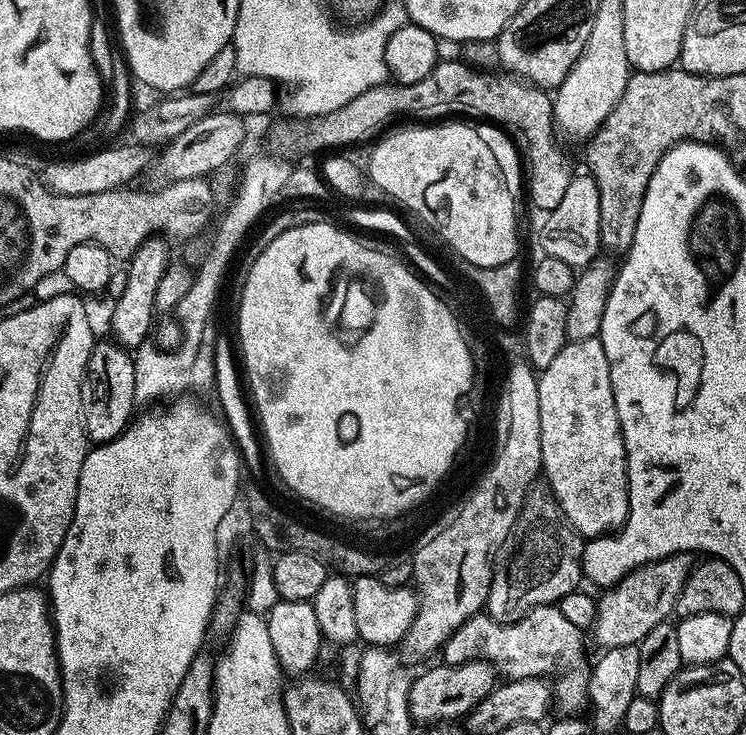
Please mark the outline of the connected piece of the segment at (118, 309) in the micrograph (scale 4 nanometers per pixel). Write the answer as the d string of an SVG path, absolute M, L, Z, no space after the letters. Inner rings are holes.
M153 238L142 242L142 246L127 261L128 277L124 280L124 289L112 308L112 333L111 339L121 348L135 350L149 339L154 328L152 319L158 316L156 307L156 295L158 294L158 282L162 282L164 273L170 267L168 261L169 241L164 238Z

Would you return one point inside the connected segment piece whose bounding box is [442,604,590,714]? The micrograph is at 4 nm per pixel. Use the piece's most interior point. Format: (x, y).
(542, 642)

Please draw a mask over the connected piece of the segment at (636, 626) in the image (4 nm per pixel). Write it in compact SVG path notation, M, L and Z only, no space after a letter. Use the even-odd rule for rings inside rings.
M679 552L627 572L611 590L605 591L596 601L596 622L590 629L601 649L639 645L654 626L665 623L675 613L678 594L682 594L693 567L693 553Z

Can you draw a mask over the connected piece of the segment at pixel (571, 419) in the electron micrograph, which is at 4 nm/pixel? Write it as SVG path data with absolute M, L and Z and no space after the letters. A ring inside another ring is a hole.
M599 338L594 340L573 340L564 345L564 349L546 366L538 376L538 410L542 410L542 469L546 487L552 492L552 499L560 505L565 520L584 538L595 538L615 533L626 522L628 517L628 459L624 449L622 430L618 422L618 410L614 406L614 390L610 386L610 366L606 362L606 350L602 350Z

